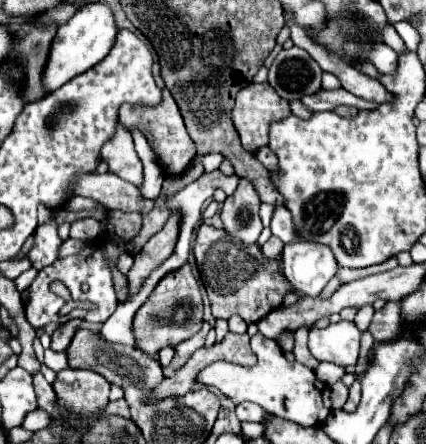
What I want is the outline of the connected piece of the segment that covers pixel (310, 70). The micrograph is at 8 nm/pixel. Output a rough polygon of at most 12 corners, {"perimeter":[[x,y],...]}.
{"perimeter":[[282,50],[268,82],[286,98],[320,90],[322,70],[306,50]]}

